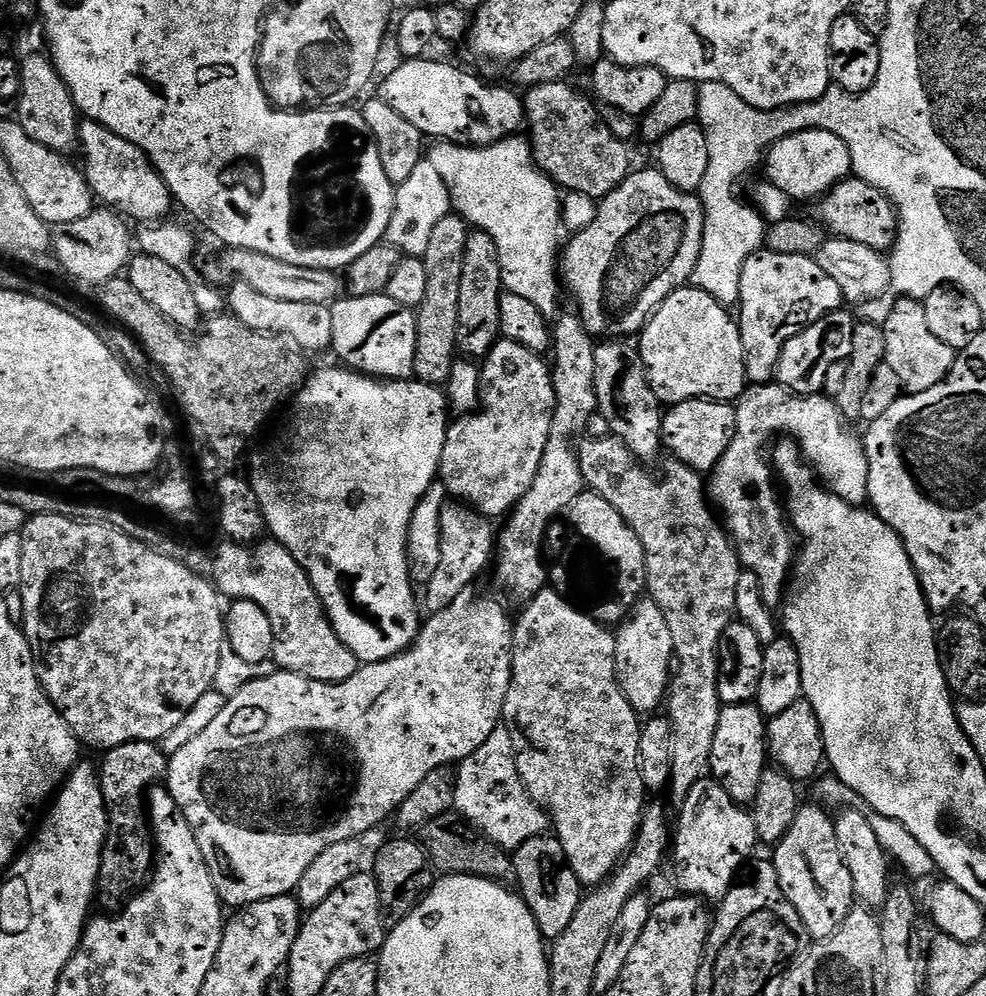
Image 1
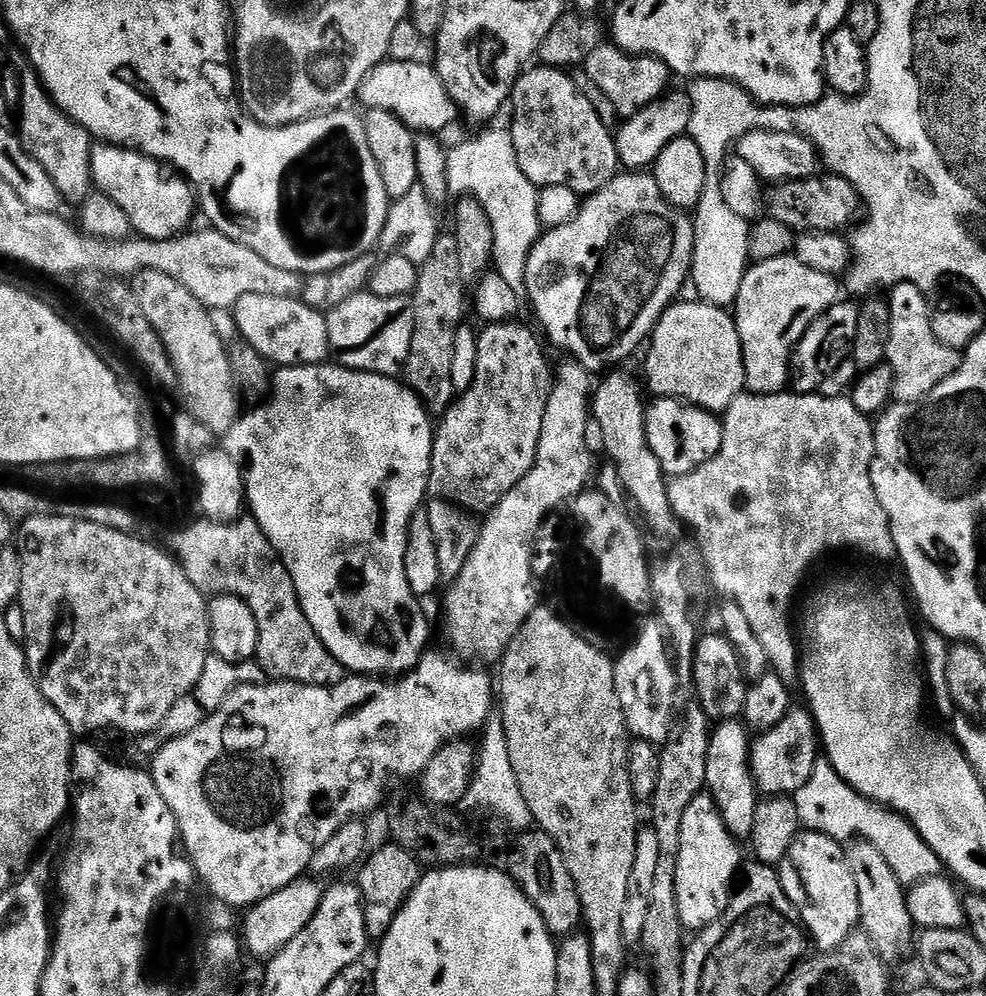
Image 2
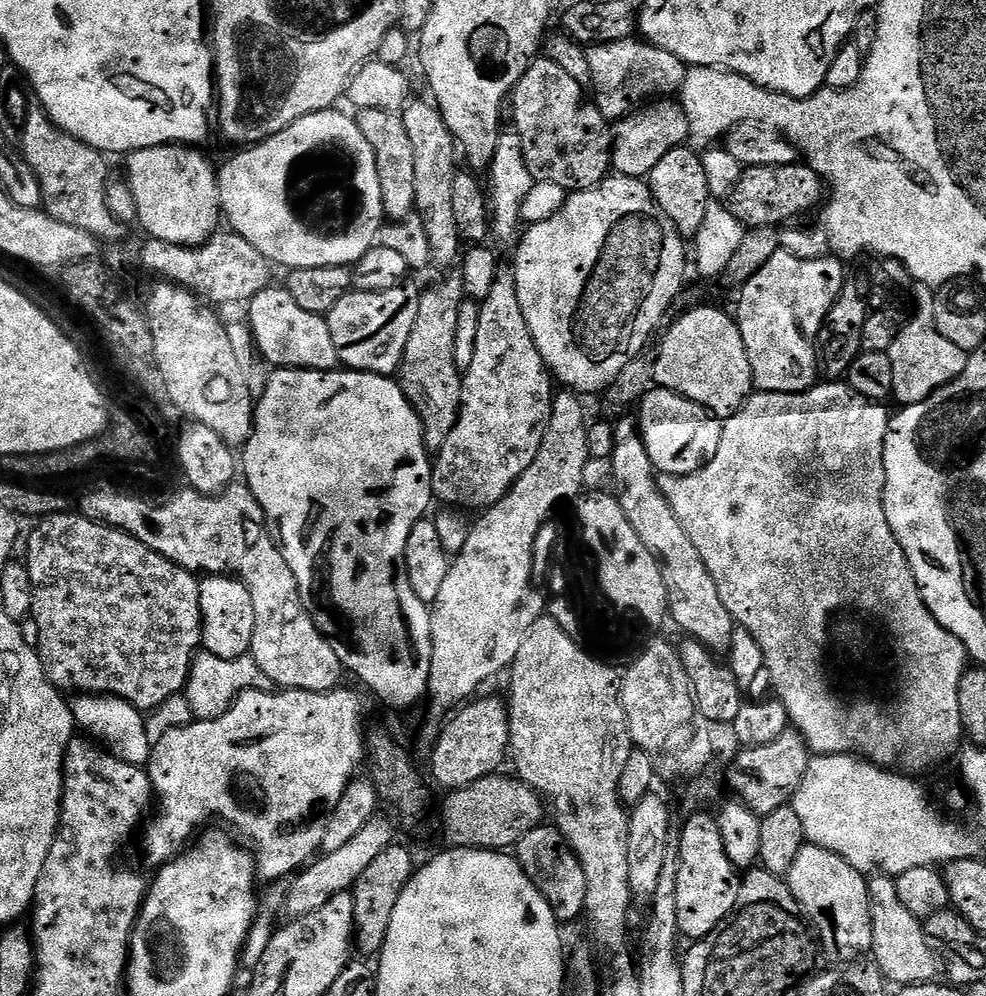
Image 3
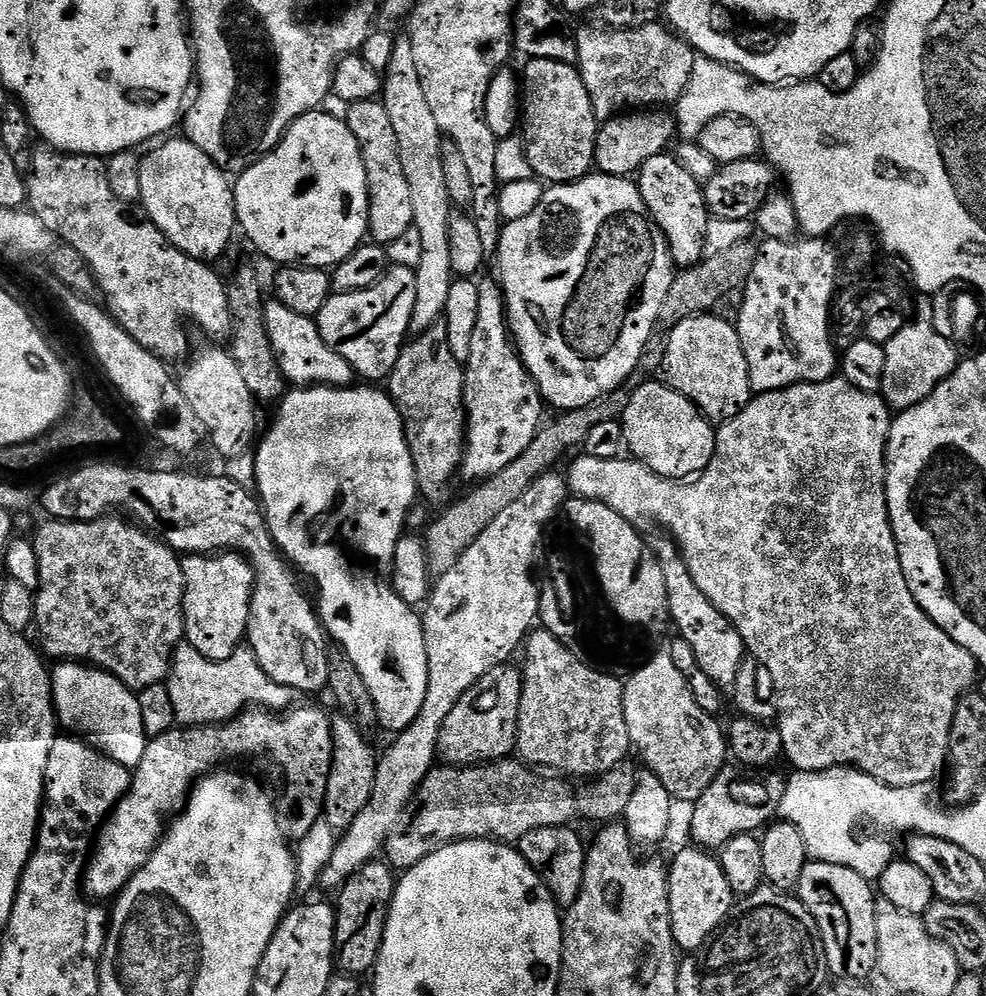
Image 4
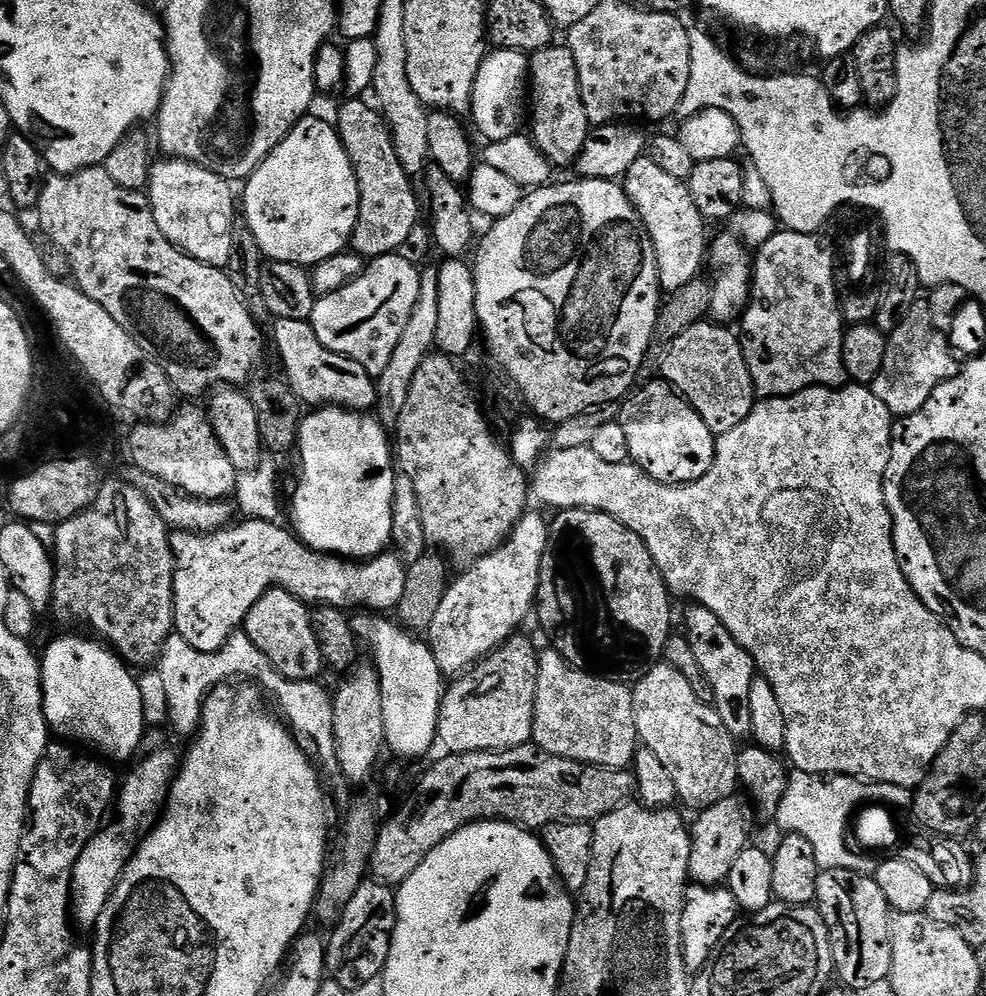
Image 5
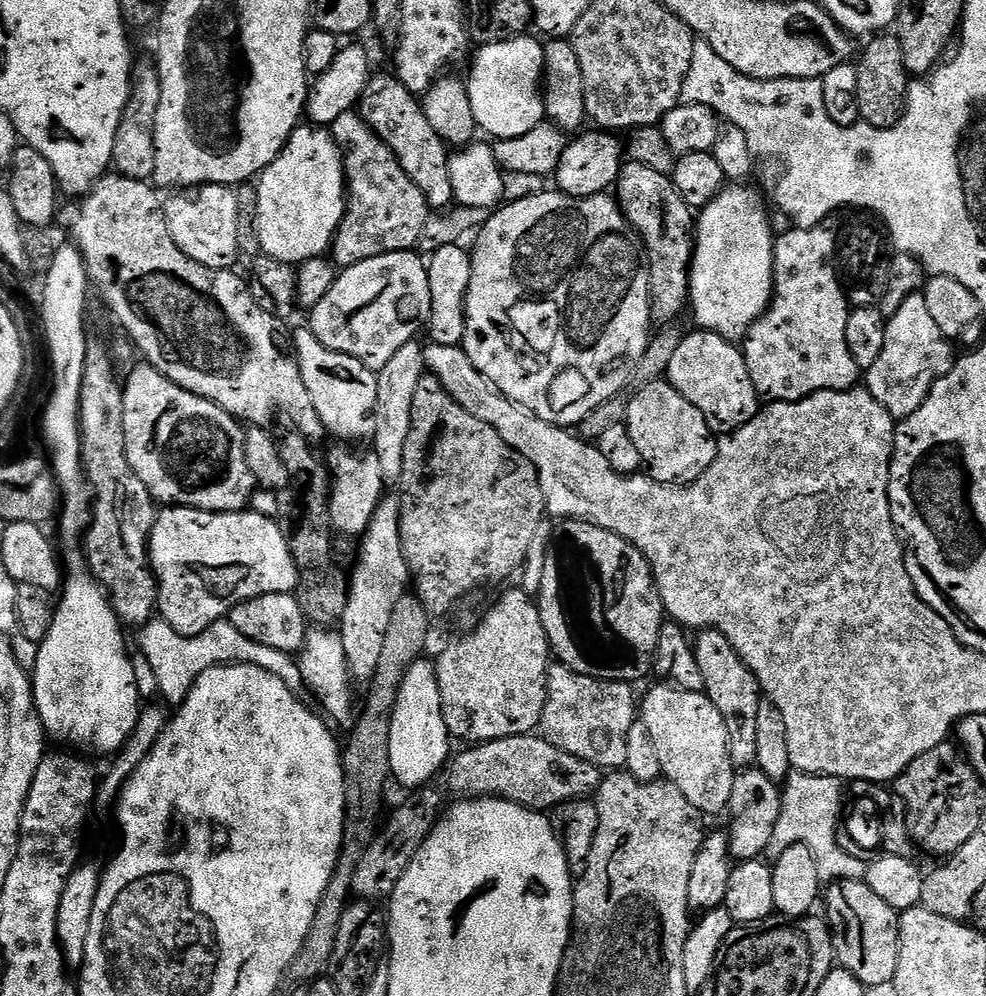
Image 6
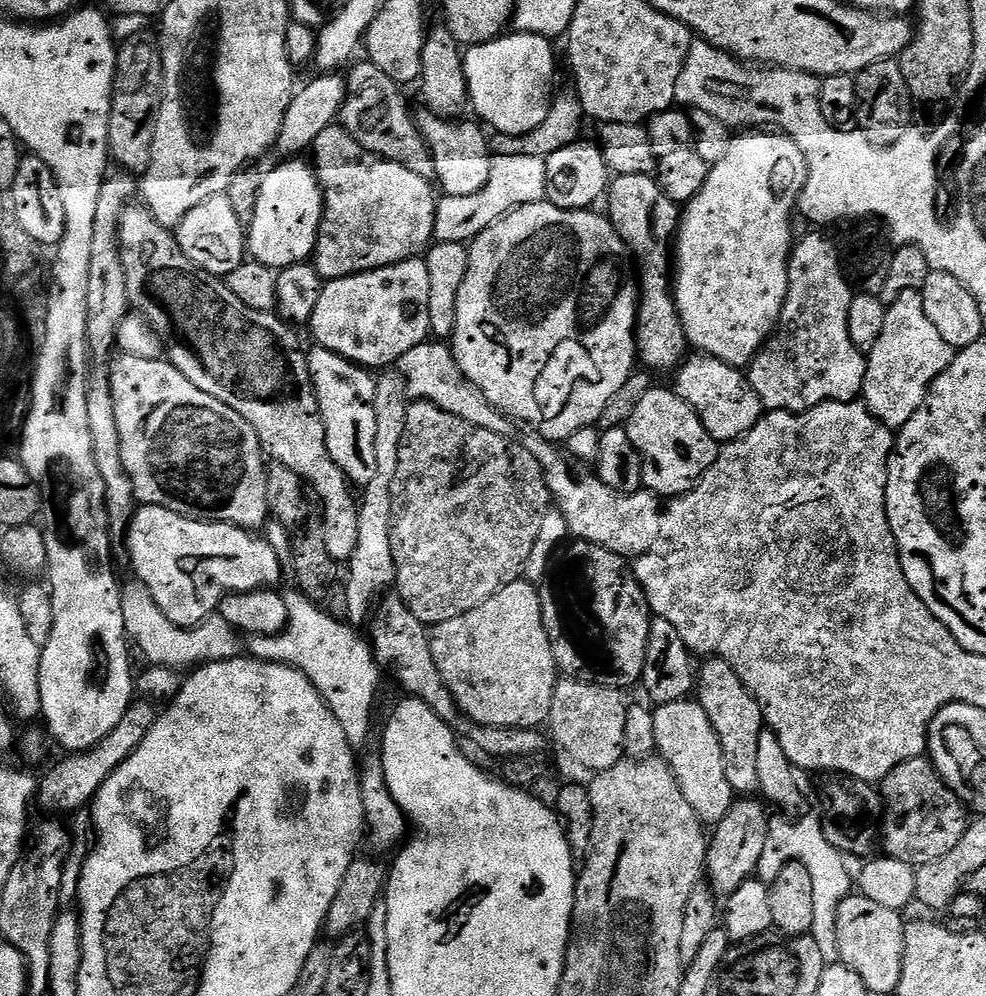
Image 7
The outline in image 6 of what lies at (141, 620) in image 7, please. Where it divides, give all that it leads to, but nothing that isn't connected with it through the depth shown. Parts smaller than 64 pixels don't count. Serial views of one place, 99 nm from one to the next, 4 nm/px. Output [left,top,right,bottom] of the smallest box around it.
[130,618,305,706]

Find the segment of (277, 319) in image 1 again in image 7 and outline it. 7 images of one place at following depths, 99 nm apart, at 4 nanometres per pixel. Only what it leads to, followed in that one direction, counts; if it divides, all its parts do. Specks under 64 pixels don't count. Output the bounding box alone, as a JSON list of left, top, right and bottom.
[308,346,378,485]

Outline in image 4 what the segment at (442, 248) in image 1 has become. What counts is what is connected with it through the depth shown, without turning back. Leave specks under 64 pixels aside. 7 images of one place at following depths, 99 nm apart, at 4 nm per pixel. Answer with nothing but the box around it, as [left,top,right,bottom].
[386,322,466,492]

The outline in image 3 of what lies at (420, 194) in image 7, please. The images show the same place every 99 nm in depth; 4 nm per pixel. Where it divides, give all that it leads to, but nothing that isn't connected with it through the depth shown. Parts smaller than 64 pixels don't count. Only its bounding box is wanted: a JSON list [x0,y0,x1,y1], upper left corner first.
[354,109,416,221]

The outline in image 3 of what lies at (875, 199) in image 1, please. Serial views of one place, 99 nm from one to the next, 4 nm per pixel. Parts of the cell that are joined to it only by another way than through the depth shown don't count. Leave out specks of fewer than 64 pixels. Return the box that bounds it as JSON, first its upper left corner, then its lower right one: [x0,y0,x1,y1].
[726,162,825,229]

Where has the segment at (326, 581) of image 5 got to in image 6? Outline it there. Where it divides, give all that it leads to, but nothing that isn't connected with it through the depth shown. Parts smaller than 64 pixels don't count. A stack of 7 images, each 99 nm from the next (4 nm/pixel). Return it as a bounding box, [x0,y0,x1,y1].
[148,507,301,636]

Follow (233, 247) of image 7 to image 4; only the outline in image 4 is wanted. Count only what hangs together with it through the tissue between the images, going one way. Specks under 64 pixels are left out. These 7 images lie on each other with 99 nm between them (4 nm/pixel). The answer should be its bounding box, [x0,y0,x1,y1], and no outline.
[136,138,236,264]

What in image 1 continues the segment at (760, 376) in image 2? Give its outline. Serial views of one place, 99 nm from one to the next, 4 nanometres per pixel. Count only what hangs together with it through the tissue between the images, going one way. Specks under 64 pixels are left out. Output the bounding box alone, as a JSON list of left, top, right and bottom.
[738,250,845,384]

